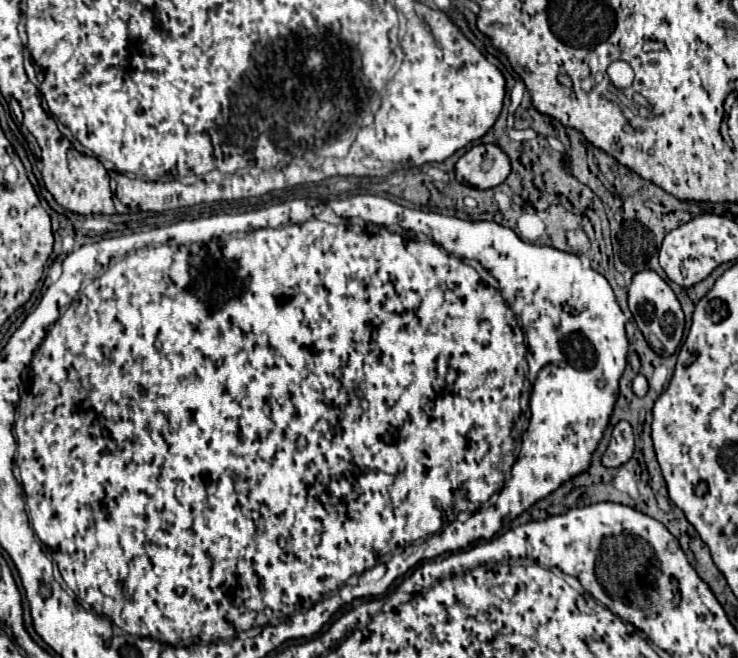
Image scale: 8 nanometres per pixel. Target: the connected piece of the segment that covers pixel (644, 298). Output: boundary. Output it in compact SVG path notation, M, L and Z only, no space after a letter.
M650 271L638 273L632 279L632 285L628 289L628 305L630 305L630 311L634 315L638 329L642 331L644 339L648 341L650 349L662 357L674 355L674 351L678 349L682 335L684 335L684 313L682 313L680 301L676 299L670 285L656 273L650 273Z

